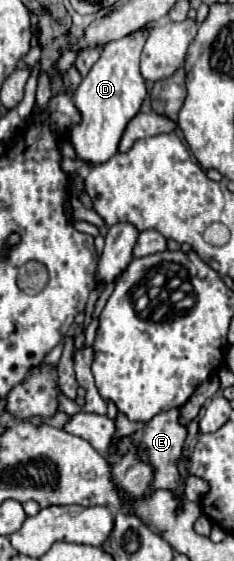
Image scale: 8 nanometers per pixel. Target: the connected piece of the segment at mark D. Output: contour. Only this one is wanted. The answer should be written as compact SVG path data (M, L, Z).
M138 30L130 36L114 40L102 48L100 60L92 66L88 76L74 92L74 106L80 112L80 122L70 128L70 142L76 150L76 158L88 164L102 164L118 152L120 138L126 124L138 114L146 96L146 82L140 74L140 54L146 40L146 32Z

